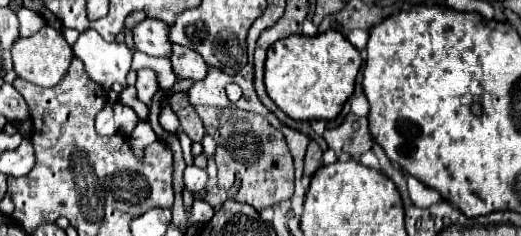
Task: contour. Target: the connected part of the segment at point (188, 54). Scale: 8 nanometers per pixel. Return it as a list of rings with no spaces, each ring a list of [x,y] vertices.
[[[172,45],[170,61],[172,61],[172,69],[174,69],[174,73],[176,73],[178,79],[200,81],[200,79],[206,77],[208,65],[204,63],[204,59],[196,51],[192,51],[188,47]]]

